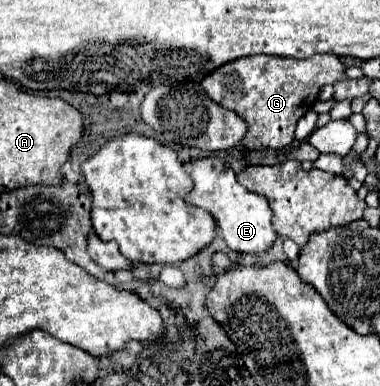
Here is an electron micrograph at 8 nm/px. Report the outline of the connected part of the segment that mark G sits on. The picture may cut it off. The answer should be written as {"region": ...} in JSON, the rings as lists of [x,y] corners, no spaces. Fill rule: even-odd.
{"region":[[[245,56],[223,64],[201,80],[203,90],[213,102],[237,112],[247,120],[247,136],[243,148],[285,148],[295,140],[297,120],[313,108],[325,84],[347,78],[337,56],[311,56],[307,60],[291,60],[283,56]]]}

